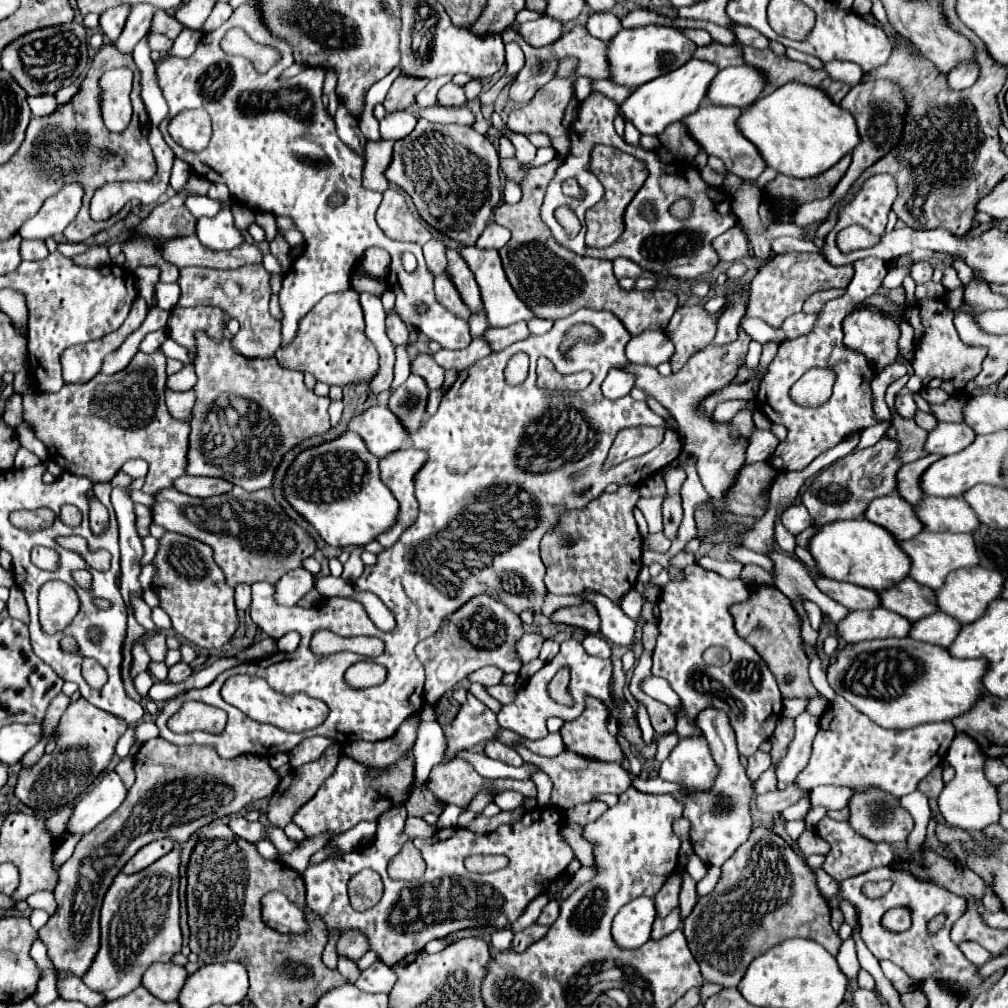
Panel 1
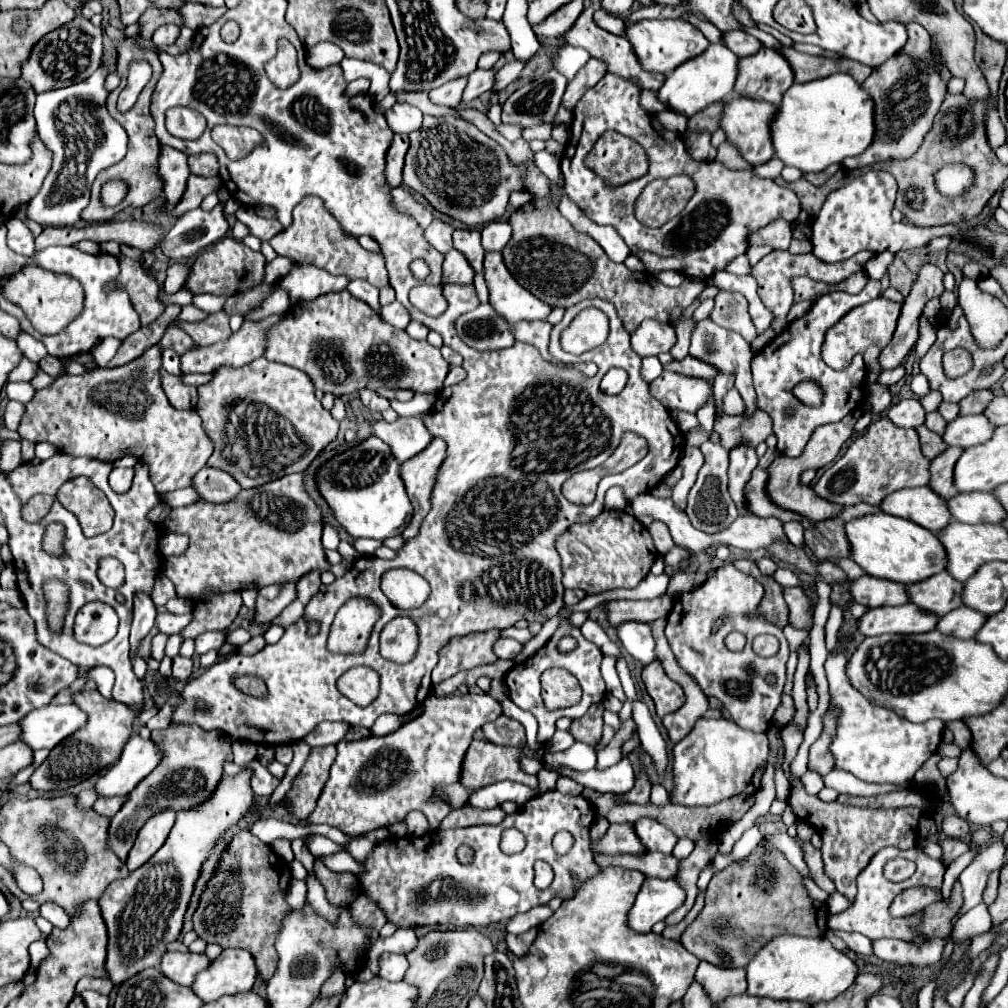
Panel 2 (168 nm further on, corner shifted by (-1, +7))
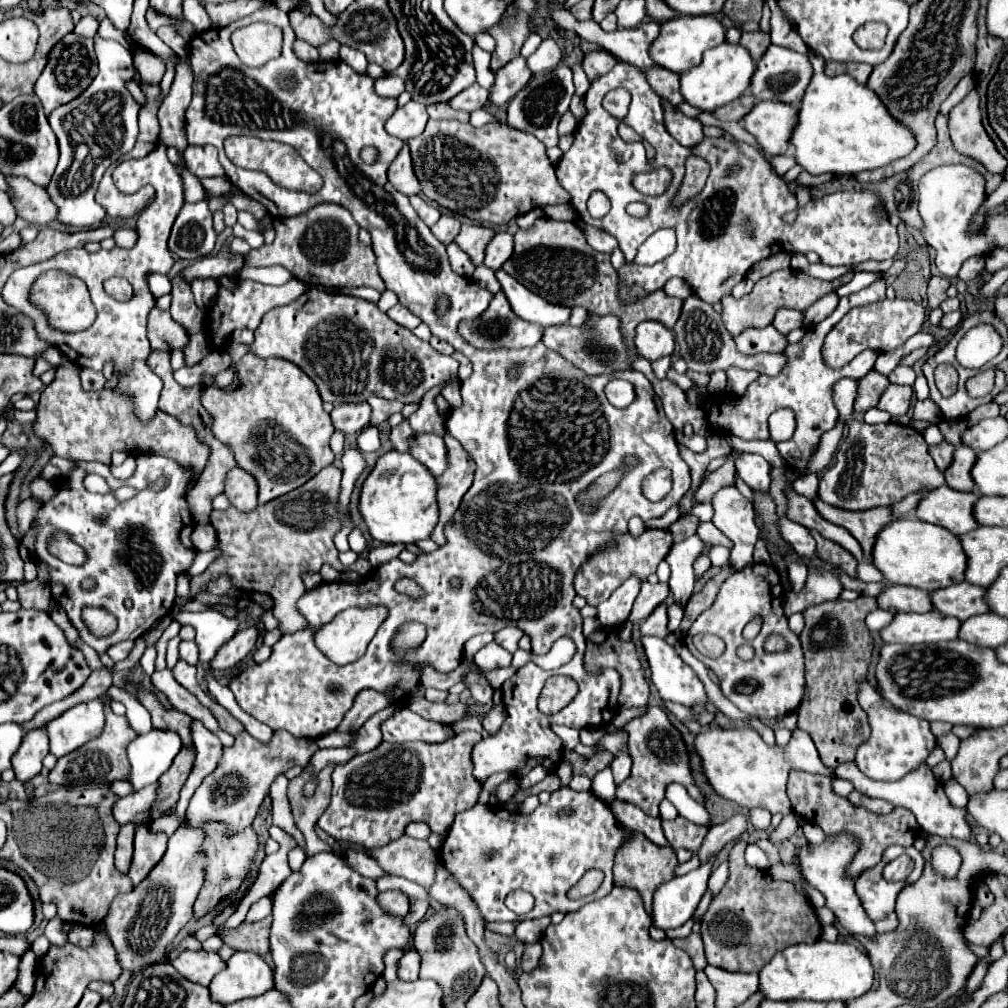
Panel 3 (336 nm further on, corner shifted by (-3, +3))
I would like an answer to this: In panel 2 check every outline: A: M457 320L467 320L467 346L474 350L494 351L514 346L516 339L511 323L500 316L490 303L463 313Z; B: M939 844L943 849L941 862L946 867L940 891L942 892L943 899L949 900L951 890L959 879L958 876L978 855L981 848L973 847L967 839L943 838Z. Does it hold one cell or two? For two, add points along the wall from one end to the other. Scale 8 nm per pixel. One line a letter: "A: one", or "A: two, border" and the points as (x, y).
A: one
B: two, border (973, 848), (959, 855), (946, 867)

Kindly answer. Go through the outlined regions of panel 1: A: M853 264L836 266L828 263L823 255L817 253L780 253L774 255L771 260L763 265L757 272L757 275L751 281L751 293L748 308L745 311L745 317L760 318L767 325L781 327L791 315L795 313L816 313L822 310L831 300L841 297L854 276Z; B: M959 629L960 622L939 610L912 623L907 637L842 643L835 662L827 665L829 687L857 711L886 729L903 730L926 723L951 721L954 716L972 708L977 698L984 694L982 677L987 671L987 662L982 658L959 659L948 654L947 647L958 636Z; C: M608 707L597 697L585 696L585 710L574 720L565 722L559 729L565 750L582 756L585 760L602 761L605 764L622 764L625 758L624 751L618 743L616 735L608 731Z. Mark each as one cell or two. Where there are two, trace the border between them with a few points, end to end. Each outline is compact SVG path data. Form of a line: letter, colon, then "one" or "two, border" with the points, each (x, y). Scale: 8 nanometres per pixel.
A: two, border (844, 290), (841, 287), (817, 290), (803, 303), (803, 311)
B: two, border (907, 637), (941, 645), (946, 648)
C: one

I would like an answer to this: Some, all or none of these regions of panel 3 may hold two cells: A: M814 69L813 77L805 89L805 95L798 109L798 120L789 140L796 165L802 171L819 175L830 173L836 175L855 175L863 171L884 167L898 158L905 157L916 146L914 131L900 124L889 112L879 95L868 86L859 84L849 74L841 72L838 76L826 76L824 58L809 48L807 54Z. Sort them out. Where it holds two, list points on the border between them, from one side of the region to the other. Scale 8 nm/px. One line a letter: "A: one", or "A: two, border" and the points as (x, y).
A: one

